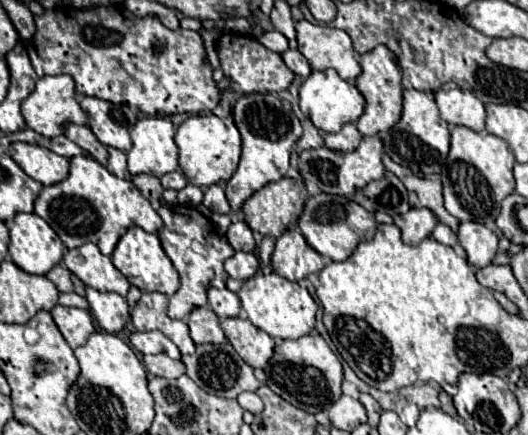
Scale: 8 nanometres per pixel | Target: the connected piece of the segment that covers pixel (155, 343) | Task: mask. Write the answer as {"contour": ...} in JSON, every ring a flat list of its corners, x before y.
{"contour":[[133,332,131,334,131,344,141,352,141,354,159,354,165,352,173,360,181,360,179,348,161,332]]}

